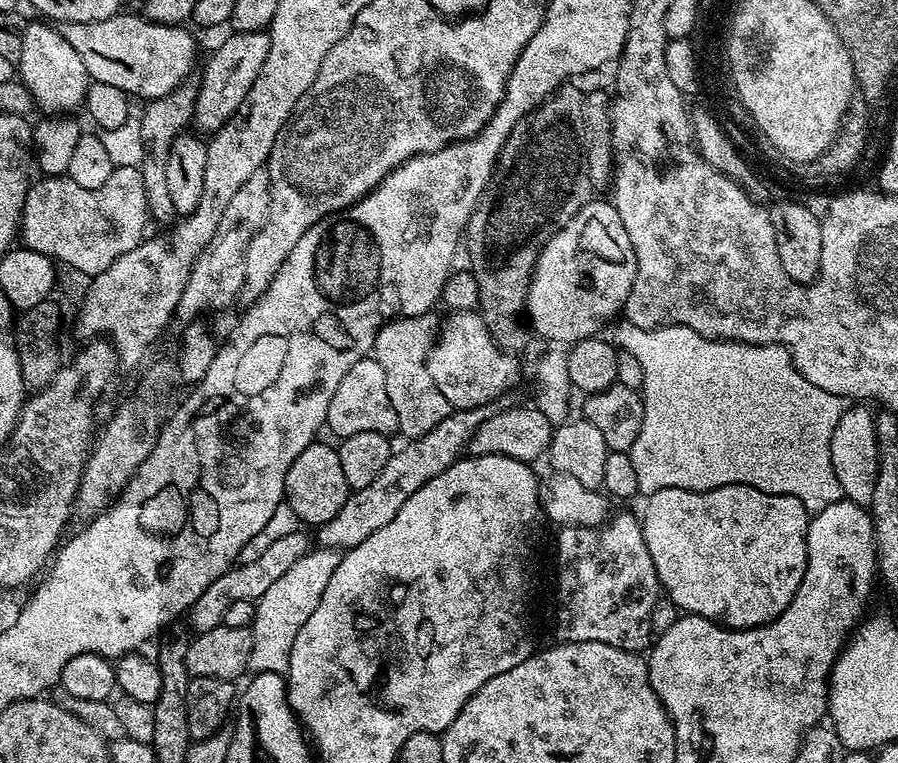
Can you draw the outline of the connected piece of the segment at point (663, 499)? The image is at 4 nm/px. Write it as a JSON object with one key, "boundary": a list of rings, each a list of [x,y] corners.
{"boundary":[[[731,484],[730,486],[718,486],[707,488],[704,492],[695,492],[689,488],[667,488],[651,493],[647,497],[648,505],[642,515],[642,527],[646,546],[650,550],[650,558],[654,562],[654,570],[660,579],[660,587],[666,593],[667,599],[681,613],[694,616],[705,616],[708,620],[715,620],[726,628],[756,628],[759,624],[771,624],[786,610],[786,606],[794,598],[798,586],[804,577],[806,562],[808,561],[808,522],[810,513],[798,502],[798,498],[786,494],[766,494],[754,486],[745,484]]]}

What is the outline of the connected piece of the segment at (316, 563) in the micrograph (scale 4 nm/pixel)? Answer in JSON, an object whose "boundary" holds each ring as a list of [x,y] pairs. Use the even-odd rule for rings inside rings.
{"boundary":[[[317,547],[309,550],[302,558],[298,558],[298,562],[294,562],[294,566],[290,566],[290,570],[286,570],[286,574],[275,579],[270,590],[266,590],[266,594],[262,594],[260,600],[255,601],[255,616],[250,625],[252,649],[248,659],[248,668],[253,673],[287,673],[294,638],[298,638],[298,630],[302,630],[302,626],[306,626],[306,618],[310,618],[310,614],[314,614],[314,609],[318,607],[318,602],[322,602],[322,594],[326,594],[326,586],[330,583],[330,578],[334,578],[334,570],[338,570],[341,555],[341,549],[338,548]]]}

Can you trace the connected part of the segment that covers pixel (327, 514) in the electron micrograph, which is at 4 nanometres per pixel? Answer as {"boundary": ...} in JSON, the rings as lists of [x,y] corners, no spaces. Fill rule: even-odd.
{"boundary":[[[314,442],[294,458],[290,470],[286,474],[286,486],[284,487],[284,499],[294,510],[294,514],[300,519],[301,525],[319,526],[330,522],[342,510],[347,502],[350,489],[346,482],[346,474],[342,474],[342,462],[340,453],[335,447],[328,444]]]}

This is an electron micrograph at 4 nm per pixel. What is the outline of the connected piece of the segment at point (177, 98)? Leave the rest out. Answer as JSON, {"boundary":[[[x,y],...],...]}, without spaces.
{"boundary":[[[185,82],[178,85],[170,94],[157,100],[149,100],[143,105],[144,113],[138,116],[141,124],[142,142],[144,143],[144,157],[138,165],[142,174],[142,186],[146,190],[148,215],[165,226],[176,223],[178,217],[174,210],[174,202],[170,199],[166,183],[166,158],[170,158],[170,146],[185,131],[187,124],[191,125],[196,113],[196,94],[198,88],[195,83]]]}

